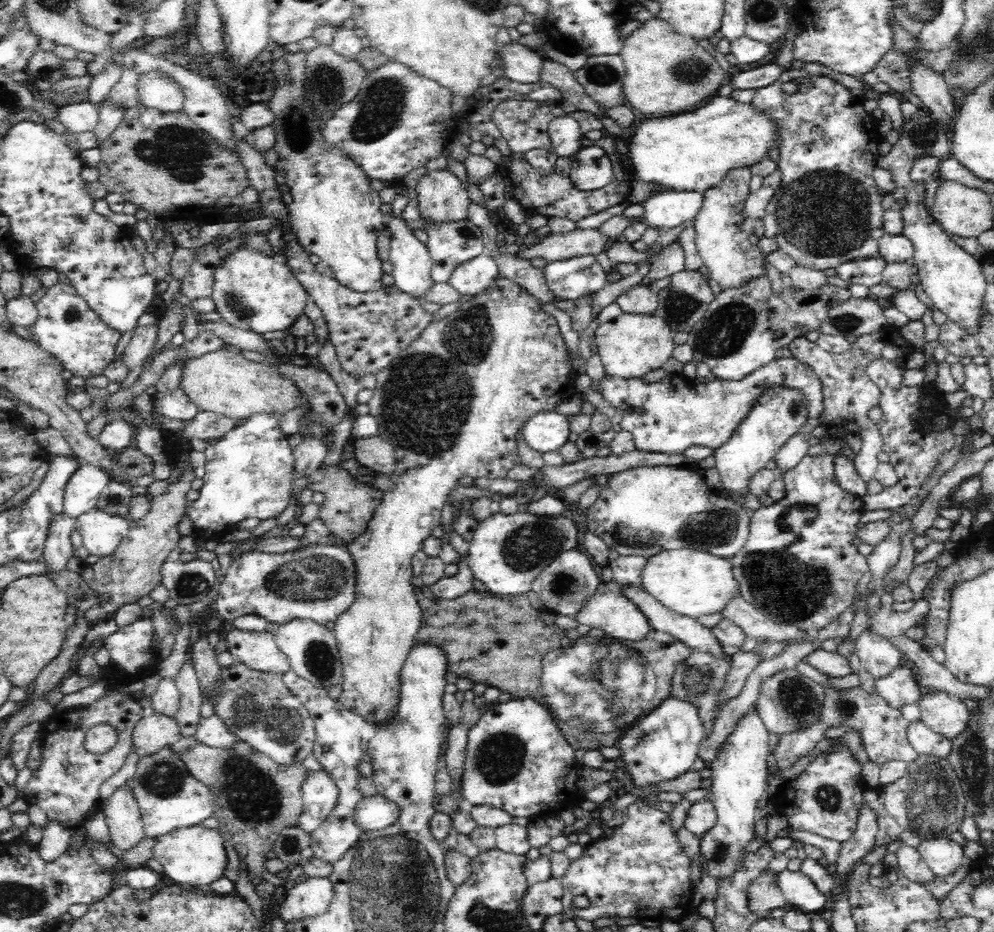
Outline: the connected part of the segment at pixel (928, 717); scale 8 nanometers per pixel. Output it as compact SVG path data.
M947 691L924 693L918 704L921 710L920 720L936 734L952 740L968 728L970 710L962 699Z

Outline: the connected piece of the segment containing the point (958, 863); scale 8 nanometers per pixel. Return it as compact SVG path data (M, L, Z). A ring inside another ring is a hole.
M947 835L927 838L917 849L936 877L952 876L967 865L965 848Z

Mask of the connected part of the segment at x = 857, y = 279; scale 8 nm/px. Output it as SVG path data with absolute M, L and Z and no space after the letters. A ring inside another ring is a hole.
M878 253L875 257L845 262L835 268L836 275L850 284L871 287L882 283L882 271L887 265L886 259Z

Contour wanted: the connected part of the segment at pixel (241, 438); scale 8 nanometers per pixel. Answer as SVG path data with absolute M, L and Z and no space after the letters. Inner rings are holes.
M252 414L246 418L244 424L238 428L226 432L214 444L206 448L205 475L203 486L198 491L198 499L190 502L186 508L188 518L193 522L196 534L203 539L214 536L217 532L224 532L233 528L237 522L246 518L277 518L290 504L292 481L296 478L294 470L294 454L289 444L278 444L286 440L286 436L280 432L278 422L282 414Z

